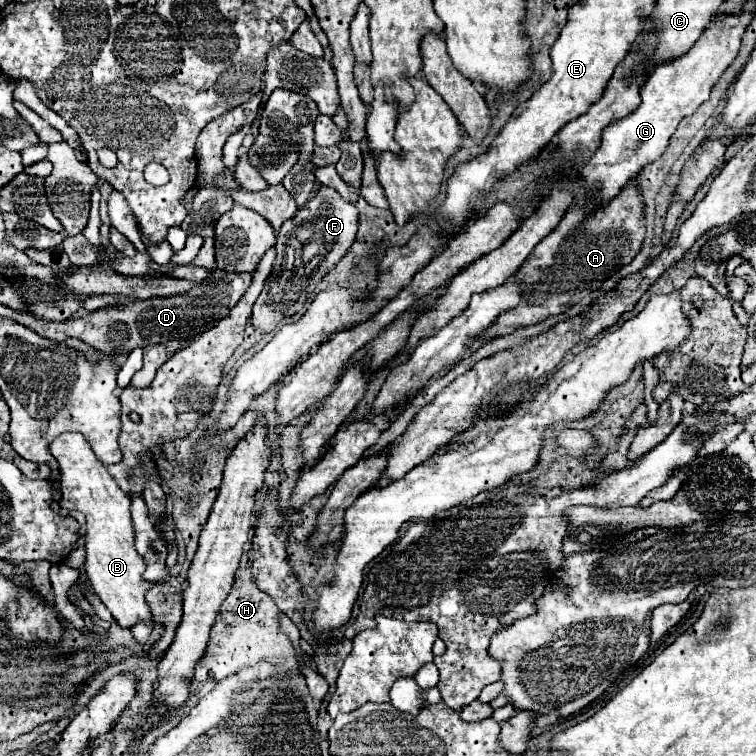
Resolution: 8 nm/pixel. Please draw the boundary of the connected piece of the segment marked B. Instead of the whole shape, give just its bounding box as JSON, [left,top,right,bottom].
[52,433,154,629]

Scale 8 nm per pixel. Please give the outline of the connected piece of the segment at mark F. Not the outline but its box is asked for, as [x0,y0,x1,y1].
[252,187,358,333]

